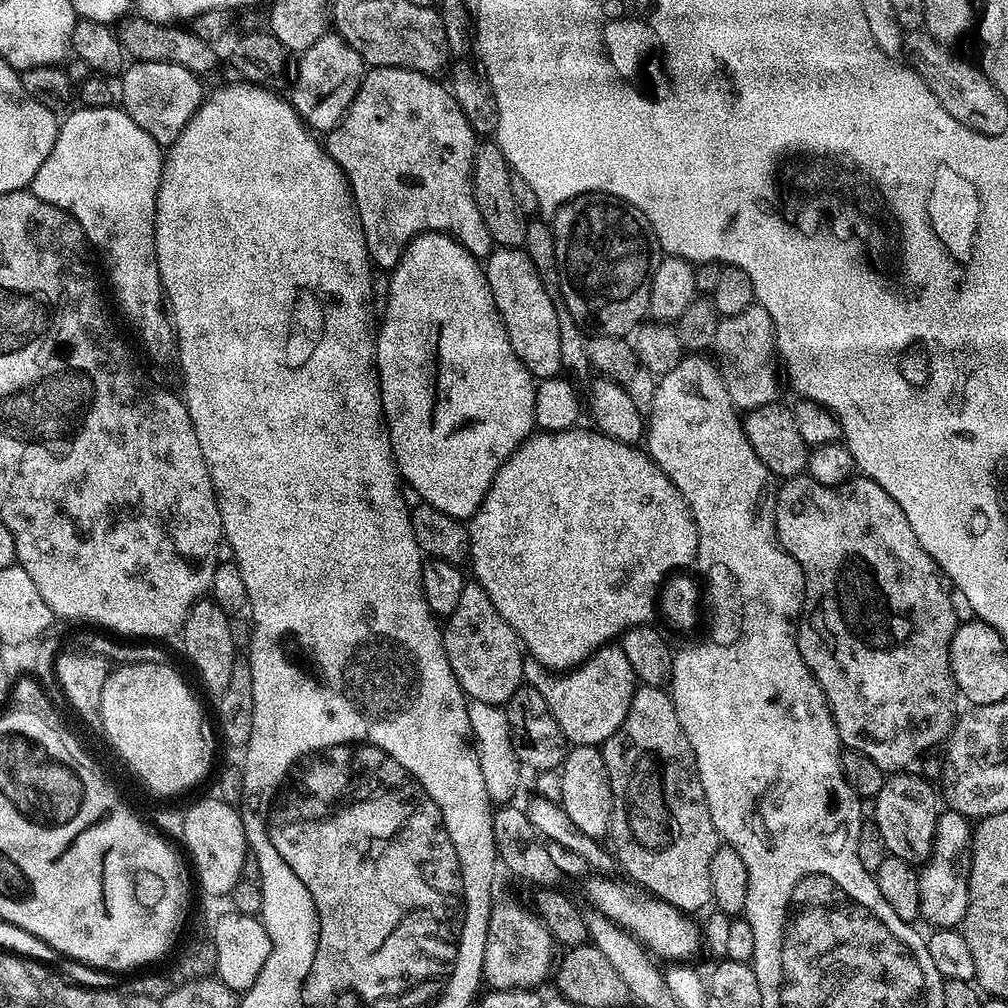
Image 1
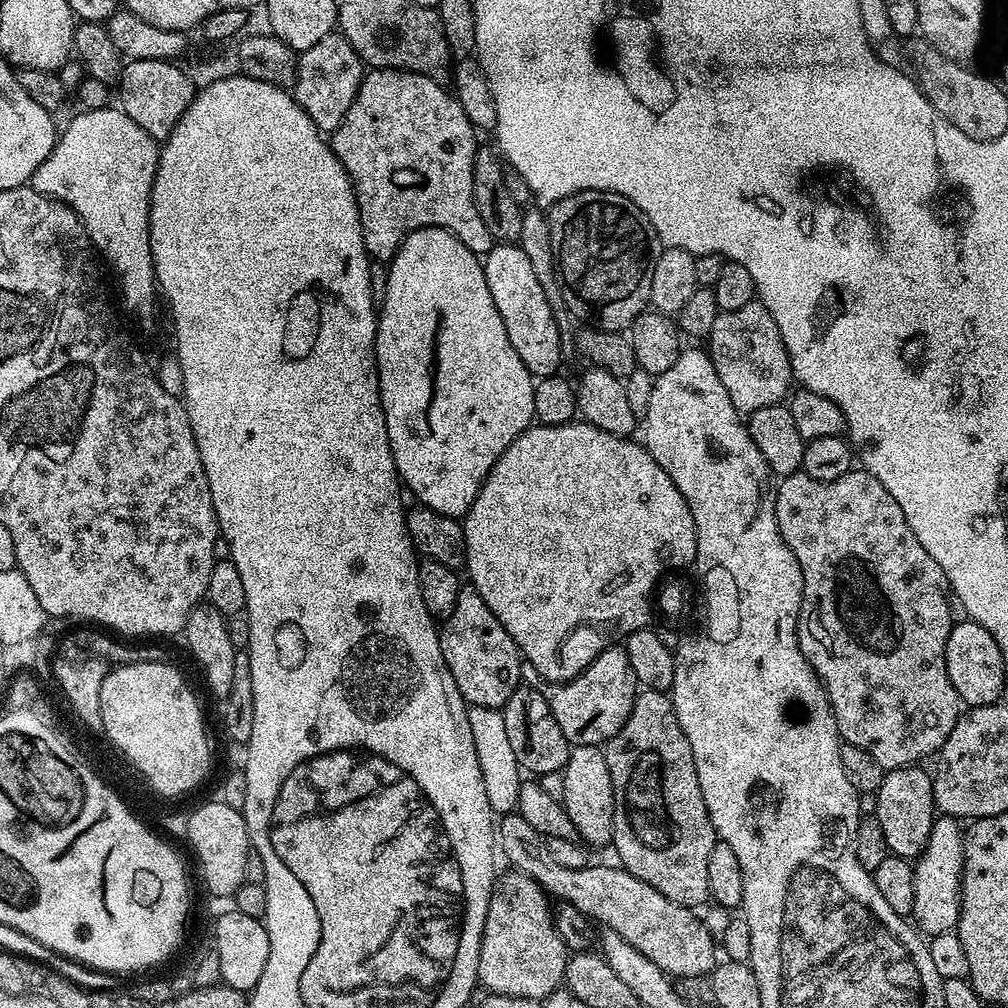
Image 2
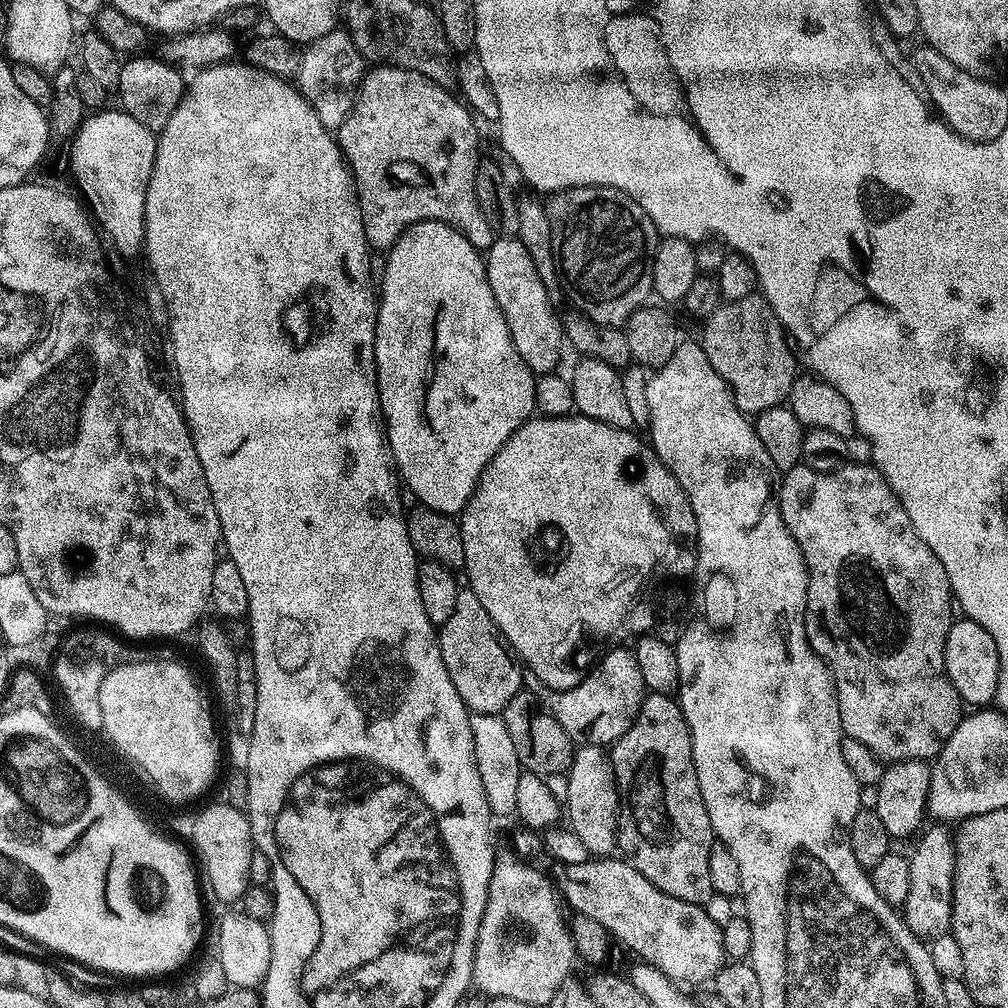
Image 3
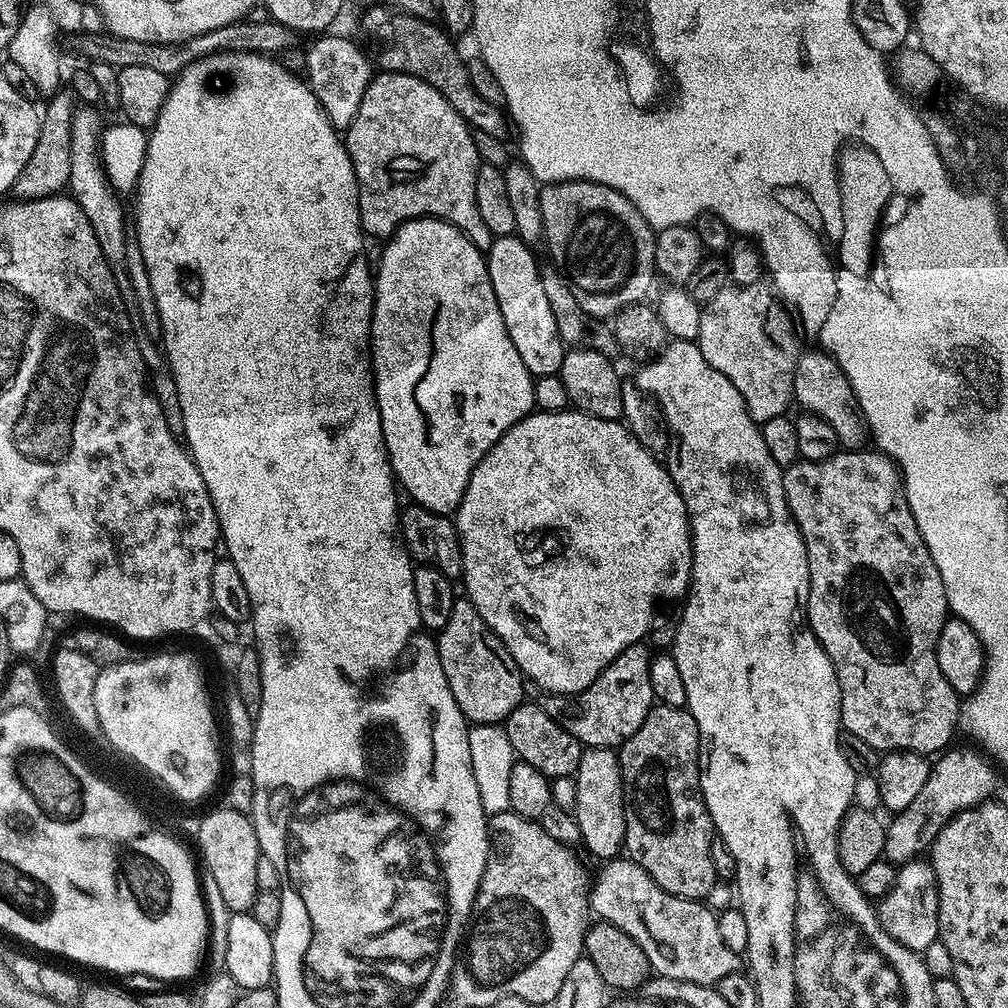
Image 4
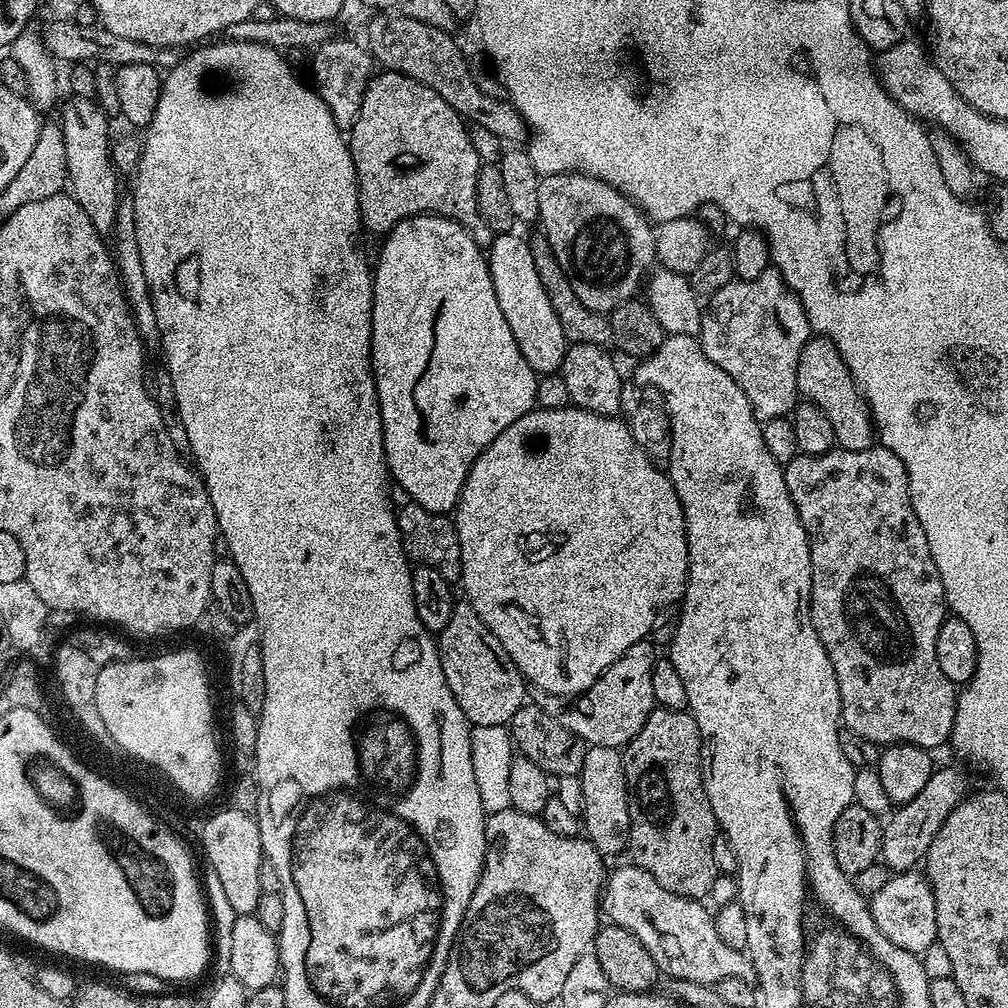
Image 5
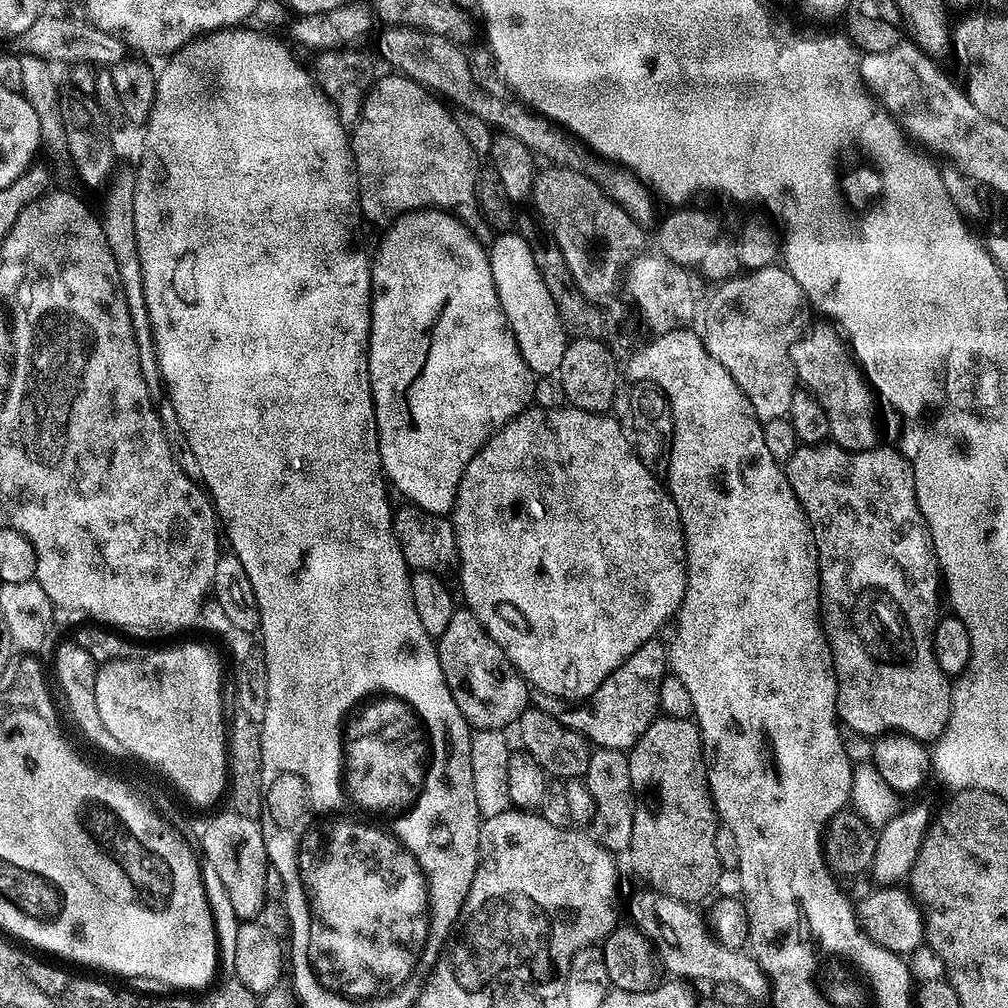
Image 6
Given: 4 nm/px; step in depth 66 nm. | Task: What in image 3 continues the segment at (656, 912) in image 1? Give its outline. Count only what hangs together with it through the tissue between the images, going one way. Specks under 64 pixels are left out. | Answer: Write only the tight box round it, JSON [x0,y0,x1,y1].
[554,858,726,985]

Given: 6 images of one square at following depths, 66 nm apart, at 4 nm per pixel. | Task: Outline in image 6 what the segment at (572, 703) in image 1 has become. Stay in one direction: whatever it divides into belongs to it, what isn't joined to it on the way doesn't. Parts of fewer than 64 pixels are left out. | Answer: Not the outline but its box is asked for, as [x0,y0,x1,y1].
[530,638,670,750]

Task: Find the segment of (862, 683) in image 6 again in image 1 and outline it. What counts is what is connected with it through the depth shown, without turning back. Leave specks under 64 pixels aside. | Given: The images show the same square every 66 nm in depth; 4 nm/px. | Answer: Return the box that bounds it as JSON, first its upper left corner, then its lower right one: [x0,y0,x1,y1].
[775,474,958,774]

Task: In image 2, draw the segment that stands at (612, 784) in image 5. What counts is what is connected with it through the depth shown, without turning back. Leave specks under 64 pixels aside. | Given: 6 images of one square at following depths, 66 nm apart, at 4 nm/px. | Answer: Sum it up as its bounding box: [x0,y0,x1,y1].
[564,744,614,845]

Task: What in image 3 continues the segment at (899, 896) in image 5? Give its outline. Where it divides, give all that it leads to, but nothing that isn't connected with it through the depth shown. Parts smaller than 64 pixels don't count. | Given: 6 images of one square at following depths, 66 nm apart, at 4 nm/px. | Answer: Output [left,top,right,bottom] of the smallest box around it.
[902,826,956,942]

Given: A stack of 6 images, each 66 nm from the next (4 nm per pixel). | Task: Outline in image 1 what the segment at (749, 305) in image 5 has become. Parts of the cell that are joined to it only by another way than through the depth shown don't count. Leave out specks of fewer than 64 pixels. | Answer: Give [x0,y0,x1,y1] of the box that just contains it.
[714,302,781,409]

